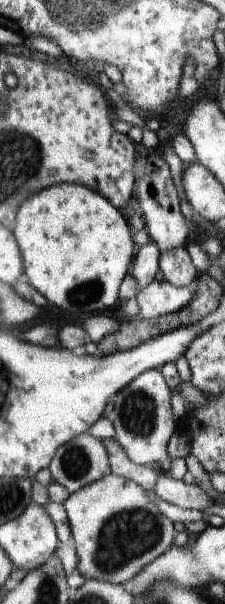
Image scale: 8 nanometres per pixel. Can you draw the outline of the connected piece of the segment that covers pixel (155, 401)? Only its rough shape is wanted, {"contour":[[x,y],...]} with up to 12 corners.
{"contour":[[162,372],[116,394],[110,417],[130,461],[170,463],[176,429]]}

